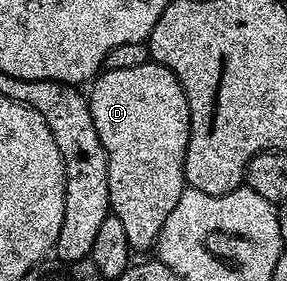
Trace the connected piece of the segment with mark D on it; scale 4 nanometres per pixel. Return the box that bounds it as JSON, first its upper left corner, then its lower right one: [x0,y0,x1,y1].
[87,60,189,251]

